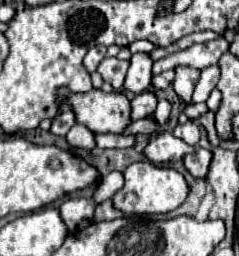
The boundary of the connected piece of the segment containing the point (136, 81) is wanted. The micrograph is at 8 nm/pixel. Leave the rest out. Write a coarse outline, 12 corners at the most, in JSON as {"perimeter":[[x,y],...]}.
{"perimeter":[[146,52],[130,60],[124,88],[140,94],[152,82],[152,58]]}

